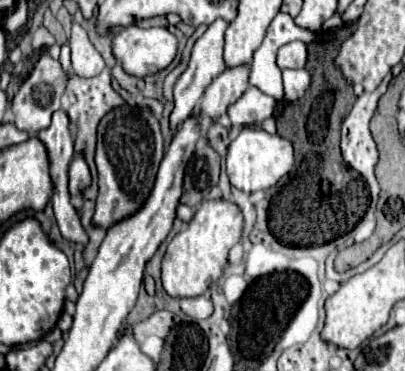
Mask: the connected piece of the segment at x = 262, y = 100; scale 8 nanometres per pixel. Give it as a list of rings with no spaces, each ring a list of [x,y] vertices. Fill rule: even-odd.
[[[248,87],[246,93],[228,107],[228,117],[232,125],[258,127],[264,119],[272,117],[276,111],[276,99],[268,97],[256,87]]]

